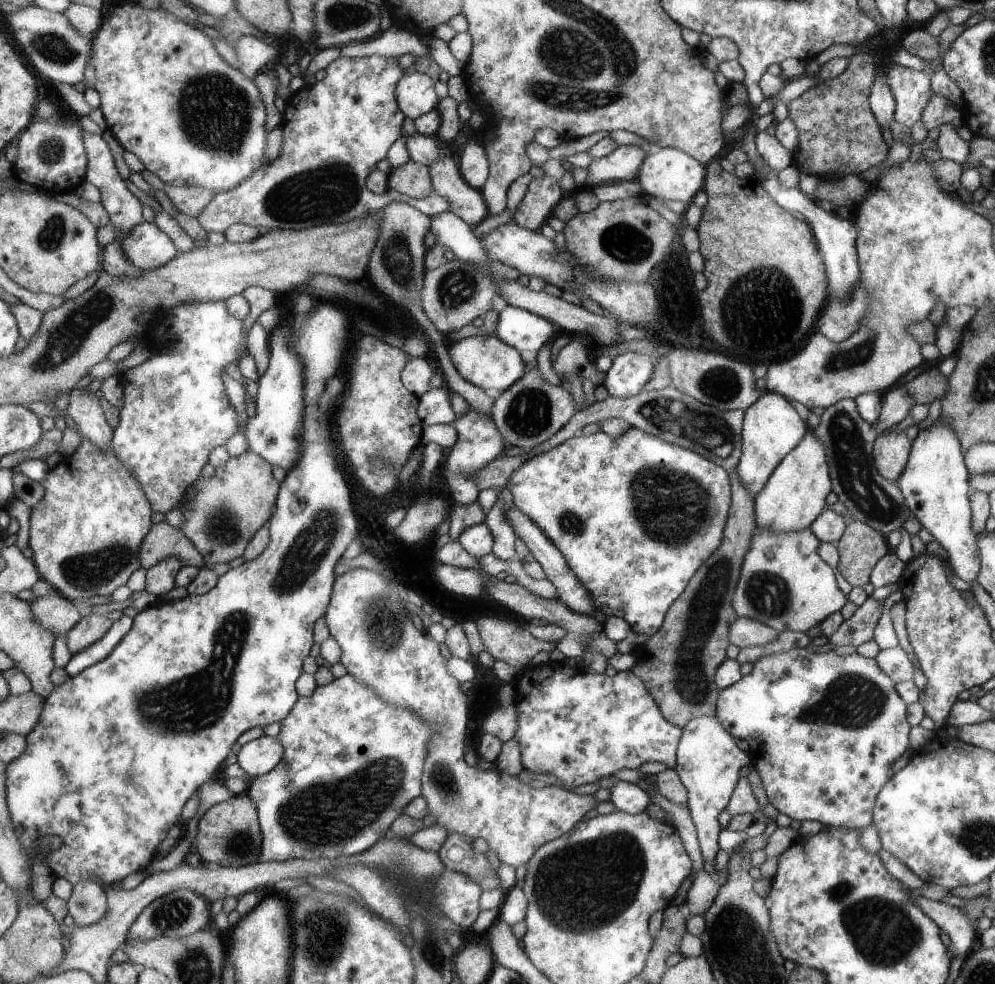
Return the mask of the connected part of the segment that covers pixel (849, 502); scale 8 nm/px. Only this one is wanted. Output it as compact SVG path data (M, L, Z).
M841 399L818 413L820 420L817 426L812 429L812 433L823 443L831 488L837 495L838 501L845 506L853 521L862 522L884 536L893 529L901 527L903 521L912 514L905 506L903 495L895 482L884 479L877 472L872 459L872 446L879 434L859 416L855 401Z

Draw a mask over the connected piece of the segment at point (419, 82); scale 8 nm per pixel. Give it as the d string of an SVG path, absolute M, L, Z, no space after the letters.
M417 70L401 78L397 83L396 93L400 107L413 120L436 109L439 104L435 81L428 74Z

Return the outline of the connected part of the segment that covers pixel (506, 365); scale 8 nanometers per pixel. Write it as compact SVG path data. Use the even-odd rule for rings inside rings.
M495 334L473 335L455 341L450 345L448 353L455 370L469 384L483 390L487 390L487 388L505 390L524 374L524 362L521 360L518 350L505 344Z

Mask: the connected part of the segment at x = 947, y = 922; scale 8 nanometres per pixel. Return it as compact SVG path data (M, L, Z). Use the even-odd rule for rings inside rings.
M913 894L913 896L915 902L920 904L921 910L932 918L933 922L936 922L937 926L940 926L949 937L951 943L949 958L968 953L969 944L976 935L970 925L970 920L957 907L941 901L930 901L921 895Z

